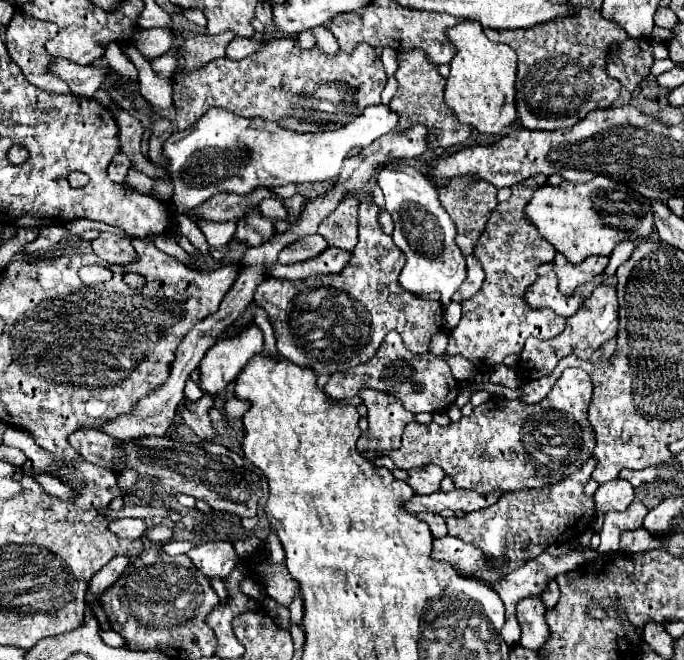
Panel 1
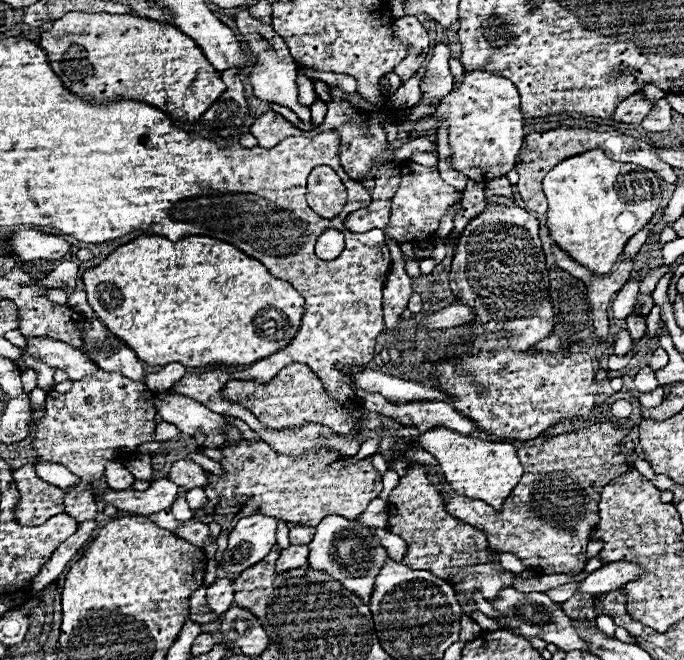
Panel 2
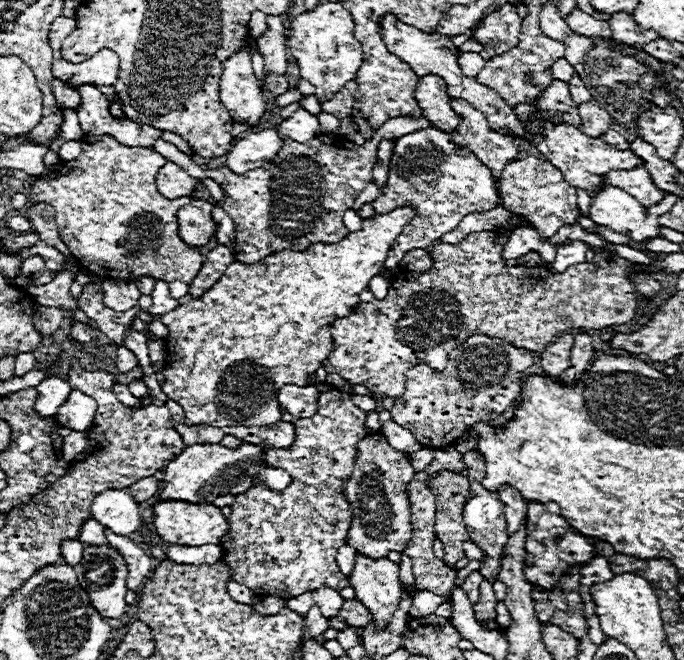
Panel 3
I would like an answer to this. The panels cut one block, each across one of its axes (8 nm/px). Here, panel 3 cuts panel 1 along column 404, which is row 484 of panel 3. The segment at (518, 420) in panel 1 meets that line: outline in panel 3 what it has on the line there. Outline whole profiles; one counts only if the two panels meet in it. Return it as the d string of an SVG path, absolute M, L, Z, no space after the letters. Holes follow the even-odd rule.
M442 470L428 482L428 486L436 496L436 536L444 544L444 564L454 568L454 564L464 558L462 544L470 540L468 528L462 520L470 484L464 476Z

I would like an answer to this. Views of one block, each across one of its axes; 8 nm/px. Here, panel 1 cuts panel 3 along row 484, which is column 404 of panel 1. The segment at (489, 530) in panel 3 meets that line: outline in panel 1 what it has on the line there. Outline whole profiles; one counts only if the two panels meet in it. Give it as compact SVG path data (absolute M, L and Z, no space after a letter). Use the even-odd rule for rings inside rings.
M424 466L424 468L412 468L412 470L392 470L392 476L396 480L406 482L416 494L432 494L440 490L440 482L445 473L439 466Z

